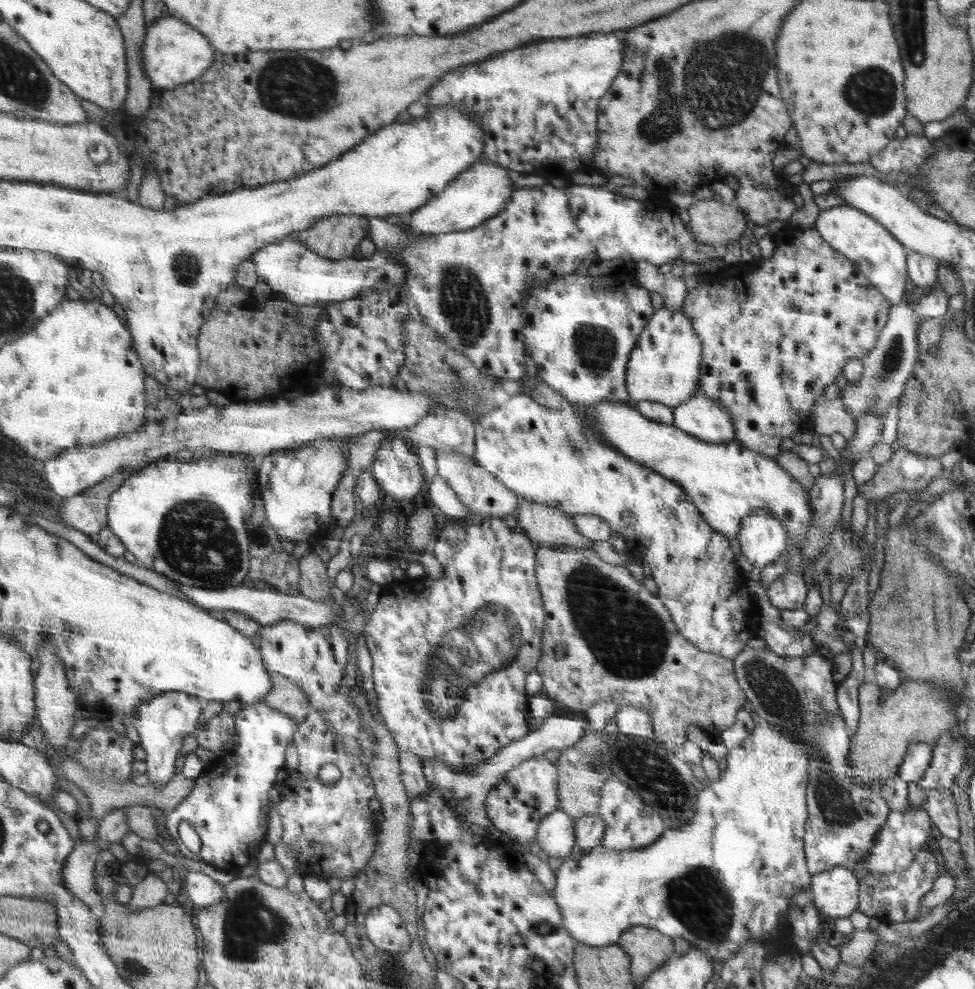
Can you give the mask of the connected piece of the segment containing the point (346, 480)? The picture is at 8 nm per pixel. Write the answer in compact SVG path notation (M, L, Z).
M353 471L342 473L342 478L332 495L331 516L337 525L346 528L356 518L356 504L354 503L354 487L356 476Z

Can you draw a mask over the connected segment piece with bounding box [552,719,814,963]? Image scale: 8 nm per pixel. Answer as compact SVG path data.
M759 720L755 724L754 730L742 746L730 750L726 758L726 766L722 769L721 776L714 780L710 785L703 785L703 790L696 802L696 816L692 822L685 826L670 829L666 831L652 847L640 848L637 851L610 850L604 846L594 848L588 851L580 860L564 860L564 863L558 867L556 874L556 884L552 895L557 905L561 909L562 918L566 930L573 936L577 943L584 943L588 946L608 947L618 943L622 934L630 930L631 927L644 925L655 928L658 932L665 933L666 936L681 936L691 948L700 948L702 952L709 953L714 960L725 962L731 956L737 954L744 947L750 938L762 940L775 932L779 922L784 922L789 913L790 903L793 896L809 888L812 882L813 873L809 871L808 858L805 856L805 826L808 822L808 788L810 782L809 772L810 745L804 745L800 741L800 731L782 731L778 726L767 724L764 720Z

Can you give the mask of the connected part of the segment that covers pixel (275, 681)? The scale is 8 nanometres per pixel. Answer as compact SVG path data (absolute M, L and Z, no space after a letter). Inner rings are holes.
M270 672L272 688L266 694L263 703L274 708L296 723L302 723L304 719L313 714L312 706L308 695L300 685L294 684L285 676Z

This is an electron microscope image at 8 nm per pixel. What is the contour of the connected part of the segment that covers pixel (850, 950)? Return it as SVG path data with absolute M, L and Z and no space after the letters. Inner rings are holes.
M870 928L854 931L850 940L839 948L841 962L848 966L860 967L872 954L875 944L880 941L877 932Z

